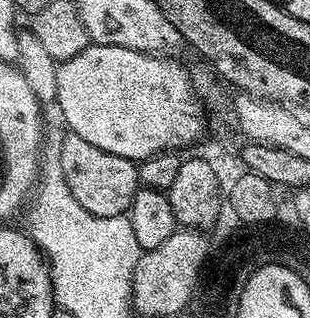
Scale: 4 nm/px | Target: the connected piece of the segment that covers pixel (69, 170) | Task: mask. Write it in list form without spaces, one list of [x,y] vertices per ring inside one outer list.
[[[70,133],[64,136],[58,140],[61,173],[65,177],[65,185],[69,185],[69,193],[77,197],[77,205],[81,205],[81,209],[89,209],[89,213],[97,217],[127,215],[141,186],[138,166],[125,157],[117,157],[117,153],[105,153],[105,149],[89,145],[85,137]]]

